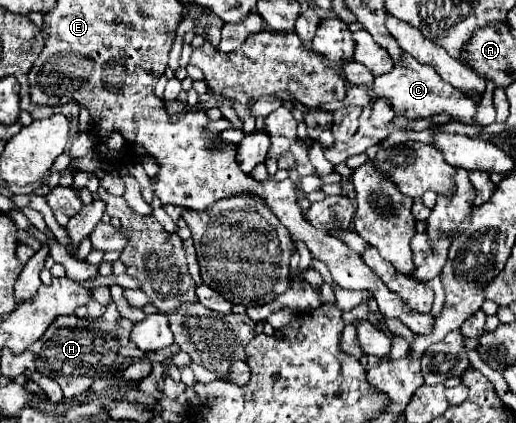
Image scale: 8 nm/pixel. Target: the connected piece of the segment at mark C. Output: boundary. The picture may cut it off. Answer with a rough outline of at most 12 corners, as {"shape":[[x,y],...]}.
{"shape":[[403,51],[375,77],[371,97],[387,97],[409,119],[449,113],[473,123],[475,105],[433,67]]}

